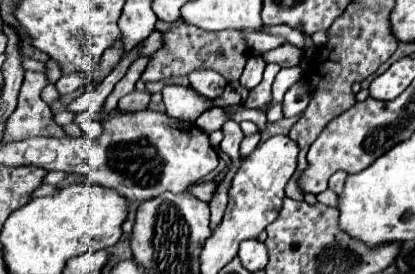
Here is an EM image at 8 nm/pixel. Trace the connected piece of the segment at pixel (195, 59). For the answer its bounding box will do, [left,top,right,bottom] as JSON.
[141,23,251,83]

